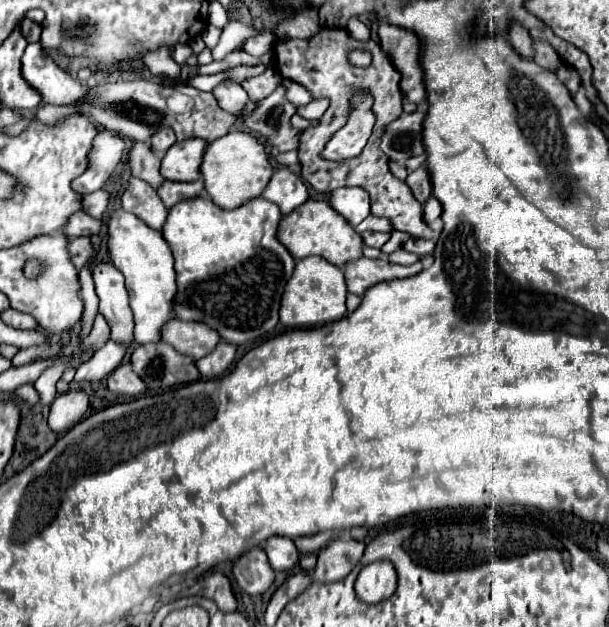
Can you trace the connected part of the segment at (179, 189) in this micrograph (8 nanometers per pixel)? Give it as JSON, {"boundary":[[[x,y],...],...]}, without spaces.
{"boundary":[[[197,180],[197,182],[165,182],[157,192],[159,192],[163,204],[167,208],[173,208],[181,200],[203,196],[203,190],[205,190],[203,180]]]}

